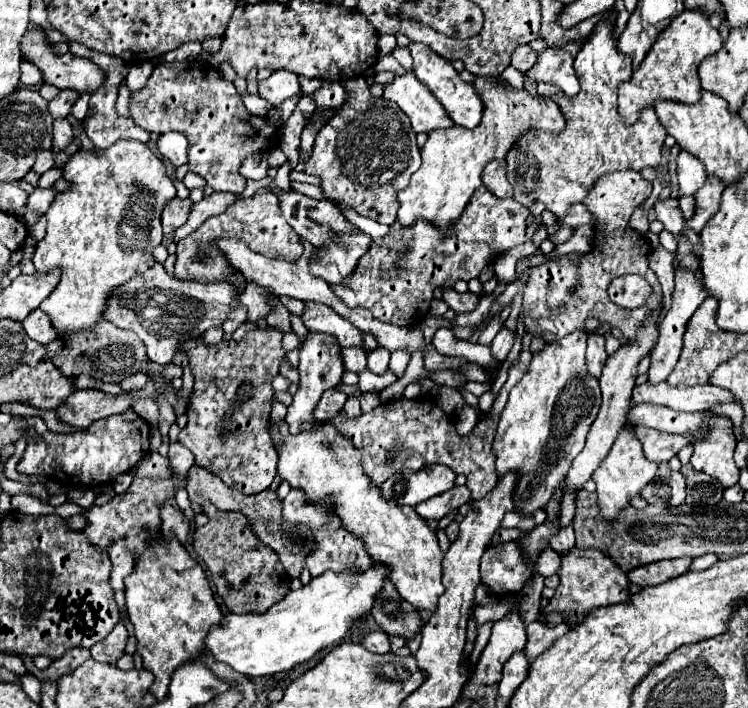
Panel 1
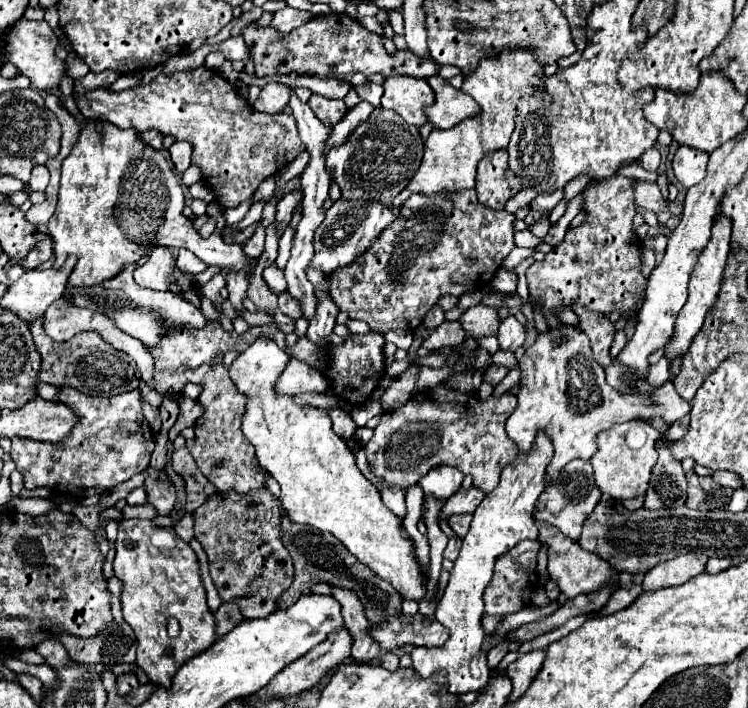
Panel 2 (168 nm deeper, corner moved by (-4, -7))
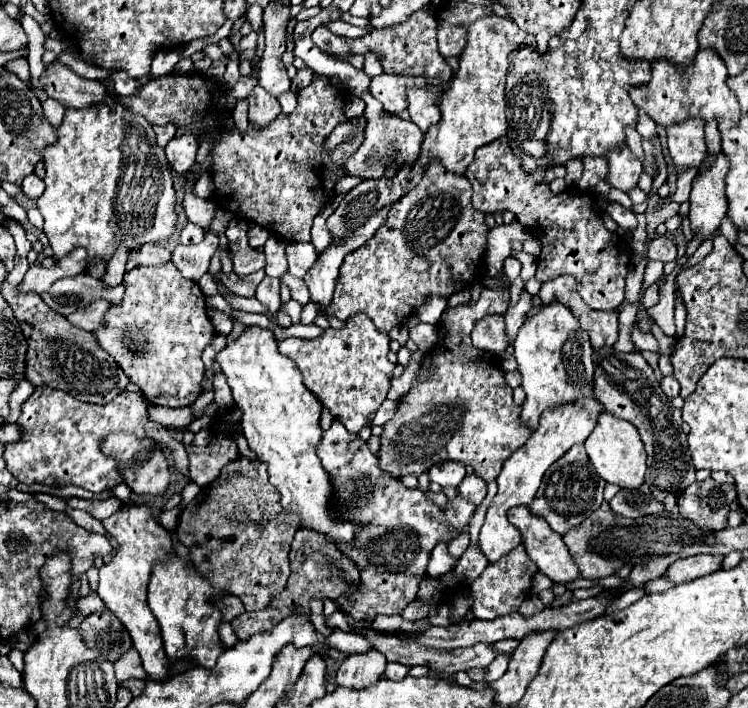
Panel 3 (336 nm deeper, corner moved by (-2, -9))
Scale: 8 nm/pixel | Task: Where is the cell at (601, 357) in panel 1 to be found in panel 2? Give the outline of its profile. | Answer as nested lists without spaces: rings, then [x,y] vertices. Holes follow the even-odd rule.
[[[572,305],[570,307],[576,315],[578,315],[578,325],[580,329],[588,335],[590,343],[592,343],[592,353],[596,357],[596,361],[606,367],[612,363],[612,357],[610,357],[610,343],[612,343],[612,337],[616,333],[614,329],[614,323],[608,319],[608,315],[604,313],[596,313],[596,311],[590,311],[582,305]]]

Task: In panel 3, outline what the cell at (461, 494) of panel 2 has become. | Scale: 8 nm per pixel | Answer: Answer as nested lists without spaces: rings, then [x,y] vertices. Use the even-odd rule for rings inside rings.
[[[468,475],[464,477],[464,481],[458,487],[458,495],[462,499],[468,499],[474,505],[480,505],[486,497],[486,483],[476,475]]]

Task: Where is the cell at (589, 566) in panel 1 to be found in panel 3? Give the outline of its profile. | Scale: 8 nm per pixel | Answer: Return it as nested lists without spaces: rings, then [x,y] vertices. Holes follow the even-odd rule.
[[[512,507],[508,511],[508,521],[520,529],[522,541],[524,541],[524,547],[526,547],[526,553],[530,555],[530,559],[534,559],[534,563],[538,565],[538,569],[544,575],[548,575],[554,583],[566,585],[566,583],[572,583],[576,577],[580,577],[578,565],[574,563],[574,559],[570,559],[570,551],[566,547],[562,535],[558,535],[556,531],[552,531],[550,525],[542,517],[532,515],[528,507]]]

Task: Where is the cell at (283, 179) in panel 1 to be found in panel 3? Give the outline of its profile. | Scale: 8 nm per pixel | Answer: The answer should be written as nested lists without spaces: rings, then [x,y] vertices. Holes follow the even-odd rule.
[[[264,269],[248,275],[248,277],[238,277],[236,273],[232,273],[232,275],[228,275],[228,277],[222,275],[222,283],[224,283],[234,295],[254,297],[254,295],[256,295],[256,287],[258,287],[260,279],[263,279],[264,276]]]

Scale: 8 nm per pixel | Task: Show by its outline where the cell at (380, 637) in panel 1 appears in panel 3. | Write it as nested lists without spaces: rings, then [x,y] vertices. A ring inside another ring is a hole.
[[[388,663],[384,675],[388,679],[404,679],[408,675],[408,667],[406,665],[398,665],[398,663]]]

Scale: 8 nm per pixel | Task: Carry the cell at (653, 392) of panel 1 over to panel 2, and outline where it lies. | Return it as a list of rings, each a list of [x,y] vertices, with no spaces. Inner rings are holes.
[[[558,325],[558,327],[550,327],[546,333],[540,333],[536,337],[536,341],[520,357],[520,371],[522,371],[522,379],[520,379],[518,407],[506,421],[506,433],[518,445],[520,451],[530,451],[532,449],[532,443],[534,443],[534,437],[536,437],[538,429],[546,431],[552,437],[552,441],[554,441],[554,457],[552,457],[552,461],[548,465],[546,483],[554,481],[568,461],[572,461],[572,459],[588,461],[592,457],[592,453],[596,451],[598,433],[610,429],[616,423],[626,423],[626,421],[632,421],[632,419],[648,419],[648,417],[654,417],[656,413],[660,413],[660,417],[666,417],[668,423],[674,423],[676,419],[688,415],[688,401],[684,401],[676,393],[676,389],[674,389],[674,385],[670,381],[666,381],[656,391],[656,397],[620,395],[620,393],[616,393],[606,383],[604,369],[594,361],[588,337],[576,325]]]

